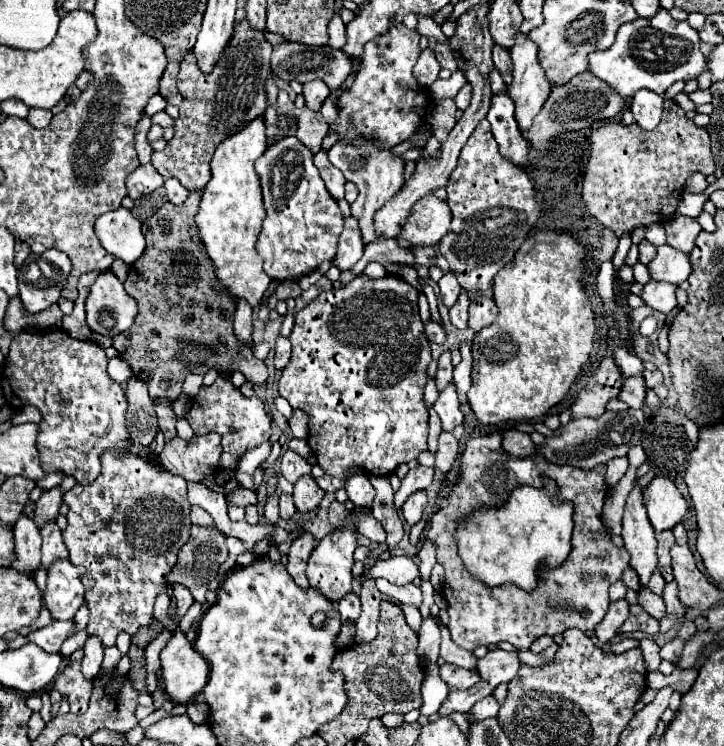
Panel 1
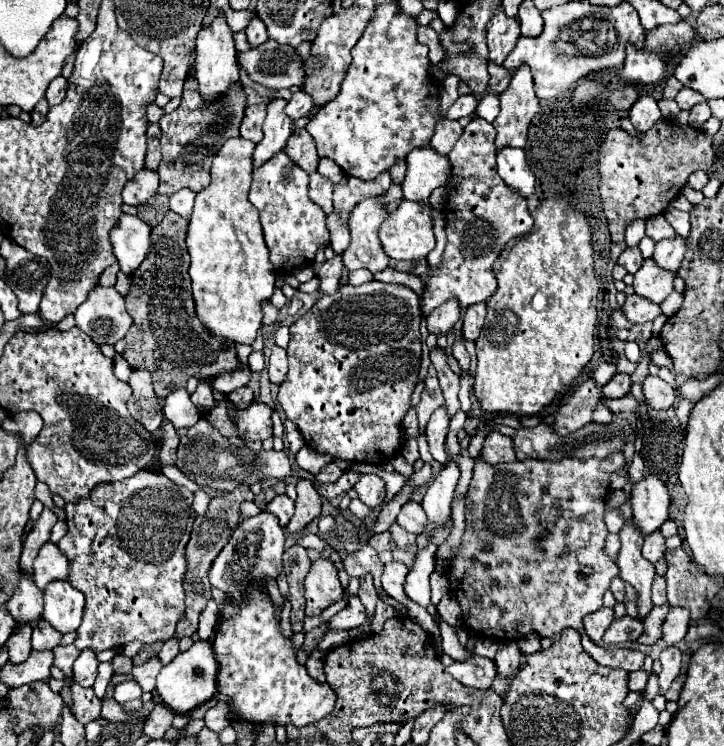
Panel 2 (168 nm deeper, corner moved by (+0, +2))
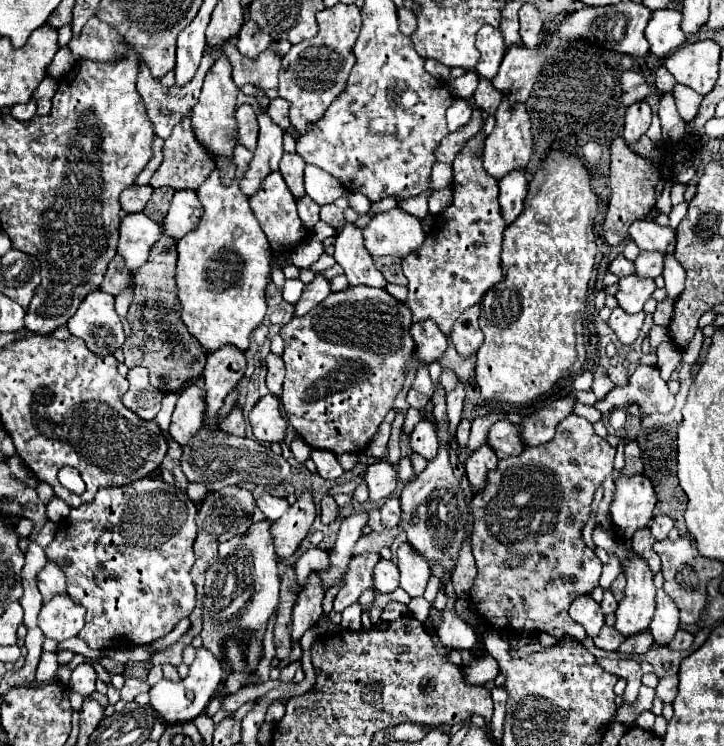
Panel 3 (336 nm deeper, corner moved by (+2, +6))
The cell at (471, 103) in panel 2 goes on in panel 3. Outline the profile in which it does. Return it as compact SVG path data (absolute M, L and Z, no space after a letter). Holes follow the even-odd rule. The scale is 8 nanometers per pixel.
M454 98L454 102L450 104L448 112L446 112L446 120L448 120L448 130L458 130L460 126L464 126L470 116L472 116L472 104L468 104L464 98Z

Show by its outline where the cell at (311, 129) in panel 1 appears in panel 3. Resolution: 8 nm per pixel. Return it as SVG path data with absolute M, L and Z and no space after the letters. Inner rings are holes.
M284 152L280 160L280 172L290 192L294 192L296 198L302 196L304 192L304 168L306 168L306 162L302 160L302 156L298 156L296 152Z

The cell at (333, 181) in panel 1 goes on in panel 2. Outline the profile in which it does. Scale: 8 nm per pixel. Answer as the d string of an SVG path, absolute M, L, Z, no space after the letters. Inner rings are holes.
M312 172L310 184L308 184L308 196L312 196L312 202L320 206L326 216L332 212L332 190L334 190L334 184L328 178L320 176L318 172Z

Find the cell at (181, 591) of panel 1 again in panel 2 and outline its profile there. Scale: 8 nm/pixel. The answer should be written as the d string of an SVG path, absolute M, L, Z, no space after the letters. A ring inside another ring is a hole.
M170 638L170 640L166 640L166 642L164 642L164 646L162 646L162 650L160 650L158 658L160 658L162 666L164 666L164 664L170 664L170 660L172 660L176 654L178 654L178 640Z

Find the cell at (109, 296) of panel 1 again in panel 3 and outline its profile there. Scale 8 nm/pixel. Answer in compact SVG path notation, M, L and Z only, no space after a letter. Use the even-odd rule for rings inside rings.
M102 290L90 292L66 326L96 354L112 354L124 344L124 326L114 310L114 296Z

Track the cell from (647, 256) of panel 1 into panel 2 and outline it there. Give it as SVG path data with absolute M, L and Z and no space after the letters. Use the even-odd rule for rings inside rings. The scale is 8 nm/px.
M626 248L626 250L620 254L618 264L620 264L620 266L624 266L630 274L634 274L636 270L640 270L640 264L642 264L640 250L636 250L636 248Z

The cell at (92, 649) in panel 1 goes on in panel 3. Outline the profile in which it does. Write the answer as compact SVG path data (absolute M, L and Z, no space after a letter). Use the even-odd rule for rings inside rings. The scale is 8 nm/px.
M80 664L72 670L70 676L70 690L88 696L94 692L94 684L96 684L96 670L92 668L92 664Z

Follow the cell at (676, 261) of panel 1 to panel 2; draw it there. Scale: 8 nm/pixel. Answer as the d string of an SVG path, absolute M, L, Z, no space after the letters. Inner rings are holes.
M652 258L644 260L642 268L634 274L634 294L644 296L646 300L652 300L654 304L660 304L672 290L674 290L674 278L676 274L662 270L656 266Z

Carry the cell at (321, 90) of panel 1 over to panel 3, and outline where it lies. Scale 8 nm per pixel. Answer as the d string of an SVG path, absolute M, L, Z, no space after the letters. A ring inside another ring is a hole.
M276 98L268 104L268 114L270 118L284 130L290 128L290 118L288 118L288 110L290 110L290 102L286 102L284 98Z

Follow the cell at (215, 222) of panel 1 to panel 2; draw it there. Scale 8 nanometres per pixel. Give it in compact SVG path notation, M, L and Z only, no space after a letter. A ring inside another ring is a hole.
M232 138L214 156L212 182L196 194L186 234L196 316L212 336L228 338L236 344L252 344L256 340L262 304L270 302L276 288L258 210L248 200L254 146L244 138Z

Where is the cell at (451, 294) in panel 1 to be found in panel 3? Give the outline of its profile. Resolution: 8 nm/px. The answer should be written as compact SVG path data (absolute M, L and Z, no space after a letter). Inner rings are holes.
M424 320L424 322L416 322L410 328L412 338L416 342L418 348L418 358L420 364L430 364L432 360L440 360L448 340L442 334L442 330L438 328L438 324L434 324L434 320Z

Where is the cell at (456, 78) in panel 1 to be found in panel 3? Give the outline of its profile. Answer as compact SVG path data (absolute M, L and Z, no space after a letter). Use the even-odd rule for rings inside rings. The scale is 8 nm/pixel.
M472 70L466 72L466 74L460 76L460 78L454 78L454 80L450 82L450 90L452 90L452 94L458 96L458 98L470 98L470 96L474 94L476 86L478 86L478 76L476 76L476 72L472 72Z

